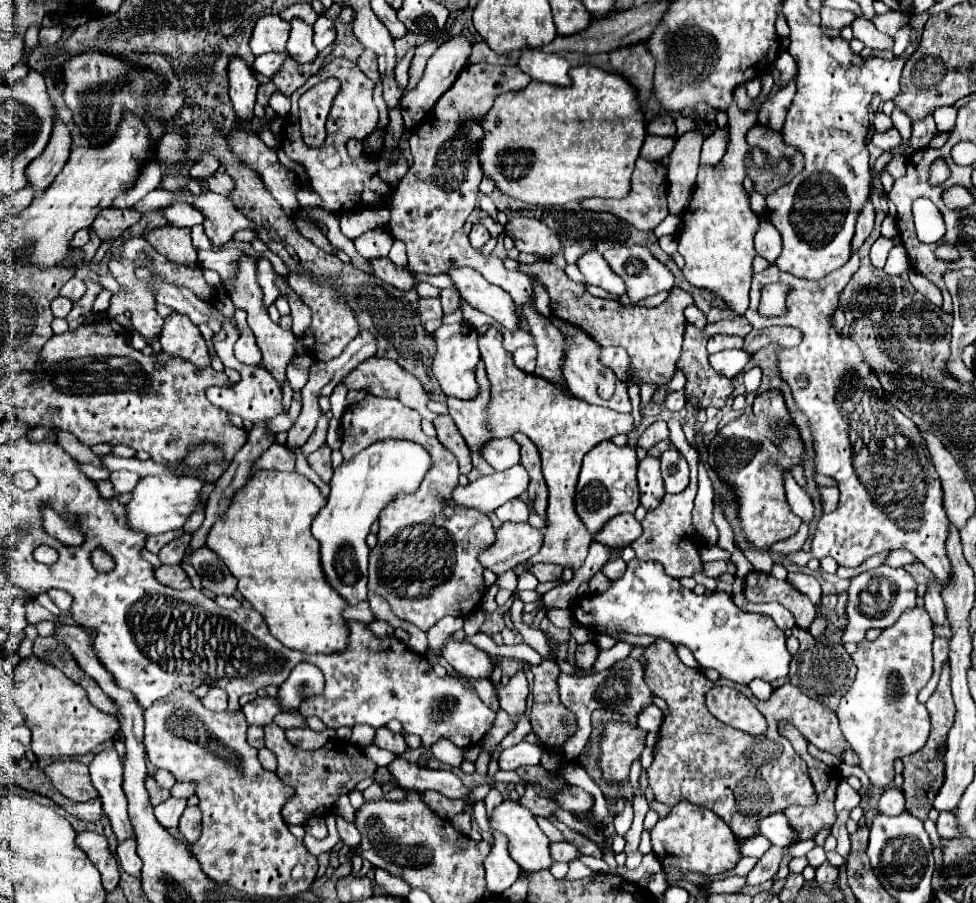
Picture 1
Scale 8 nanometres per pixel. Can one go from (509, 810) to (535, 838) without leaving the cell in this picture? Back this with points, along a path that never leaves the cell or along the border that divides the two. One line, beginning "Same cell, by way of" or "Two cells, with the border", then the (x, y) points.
Same cell, by way of (519, 827)

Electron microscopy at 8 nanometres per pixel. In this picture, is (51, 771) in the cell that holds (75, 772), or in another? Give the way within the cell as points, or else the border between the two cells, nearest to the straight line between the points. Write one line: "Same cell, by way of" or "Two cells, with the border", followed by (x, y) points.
Same cell, by way of (64, 768)

